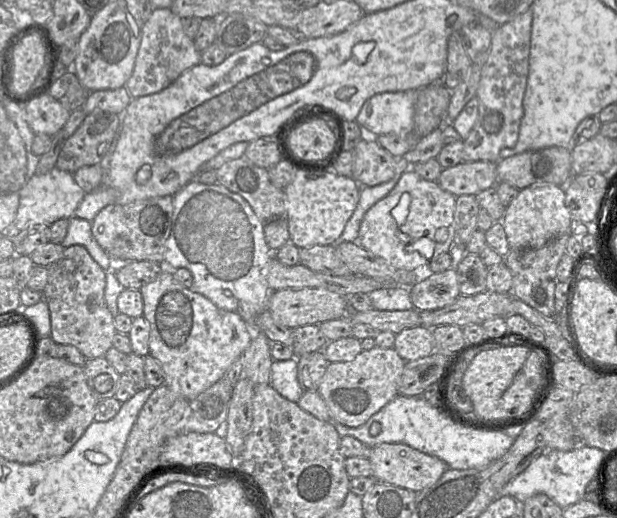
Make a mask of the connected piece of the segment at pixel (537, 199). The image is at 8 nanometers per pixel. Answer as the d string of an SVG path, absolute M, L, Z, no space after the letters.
M535 183L521 189L502 217L510 249L535 249L554 238L570 234L571 215L565 205L565 188L552 183Z

